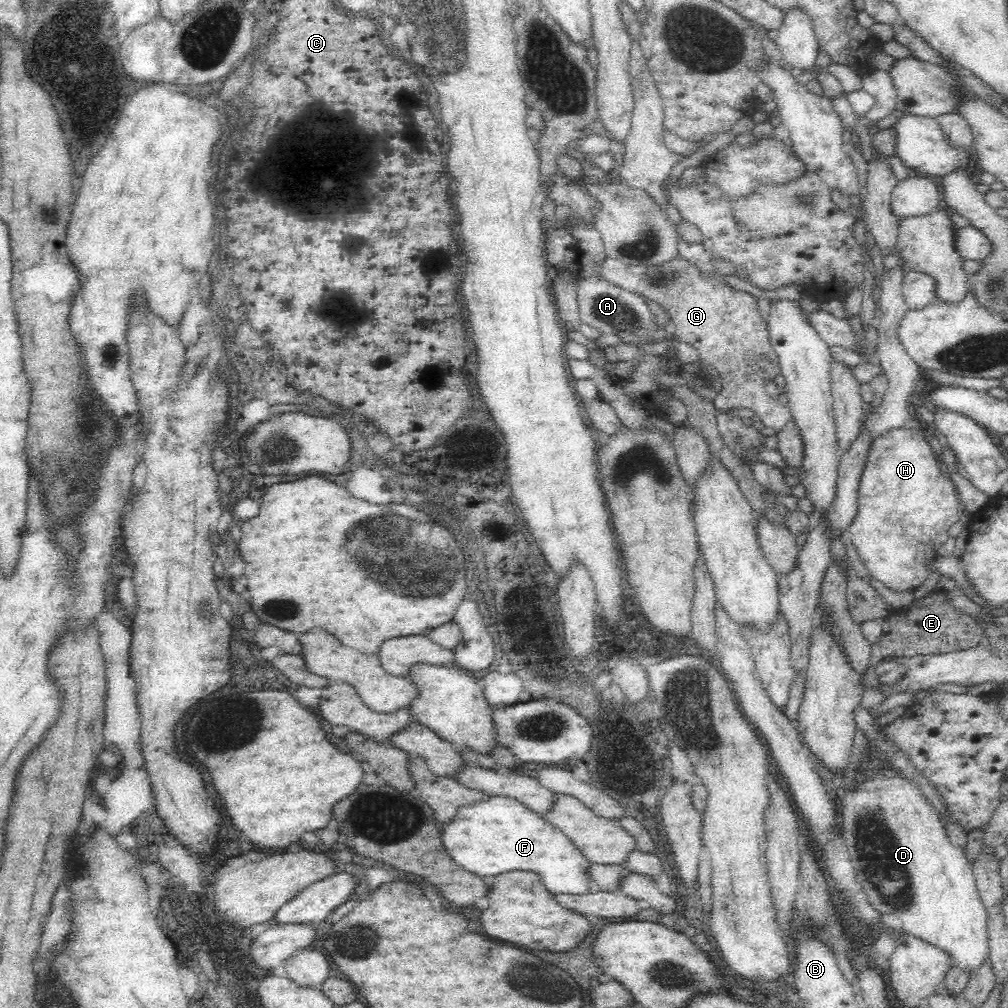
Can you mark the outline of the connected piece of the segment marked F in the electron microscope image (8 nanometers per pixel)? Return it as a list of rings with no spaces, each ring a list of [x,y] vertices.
[[[490,796],[490,800],[464,807],[448,826],[442,826],[446,850],[456,863],[480,876],[498,876],[514,870],[540,874],[542,883],[553,894],[585,895],[598,892],[592,879],[592,863],[568,835],[545,815],[526,807],[518,799]]]

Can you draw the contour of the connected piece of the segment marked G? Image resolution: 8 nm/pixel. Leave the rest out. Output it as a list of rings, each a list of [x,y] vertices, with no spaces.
[[[680,254],[667,260],[664,264],[656,263],[654,265],[630,264],[608,258],[604,262],[604,266],[600,268],[600,273],[602,273],[602,278],[612,284],[635,292],[649,302],[654,302],[662,307],[668,312],[670,320],[674,323],[675,332],[672,337],[680,340],[680,342],[693,345],[699,350],[700,358],[718,368],[720,375],[722,375],[724,390],[713,402],[716,409],[750,408],[756,412],[756,417],[762,426],[774,430],[776,434],[789,420],[794,419],[788,406],[782,406],[778,399],[772,400],[766,392],[766,384],[772,382],[776,376],[780,376],[782,369],[780,369],[778,362],[778,353],[771,346],[768,327],[766,327],[766,322],[760,314],[758,298],[754,294],[734,288],[716,268],[711,271],[702,268]]]

